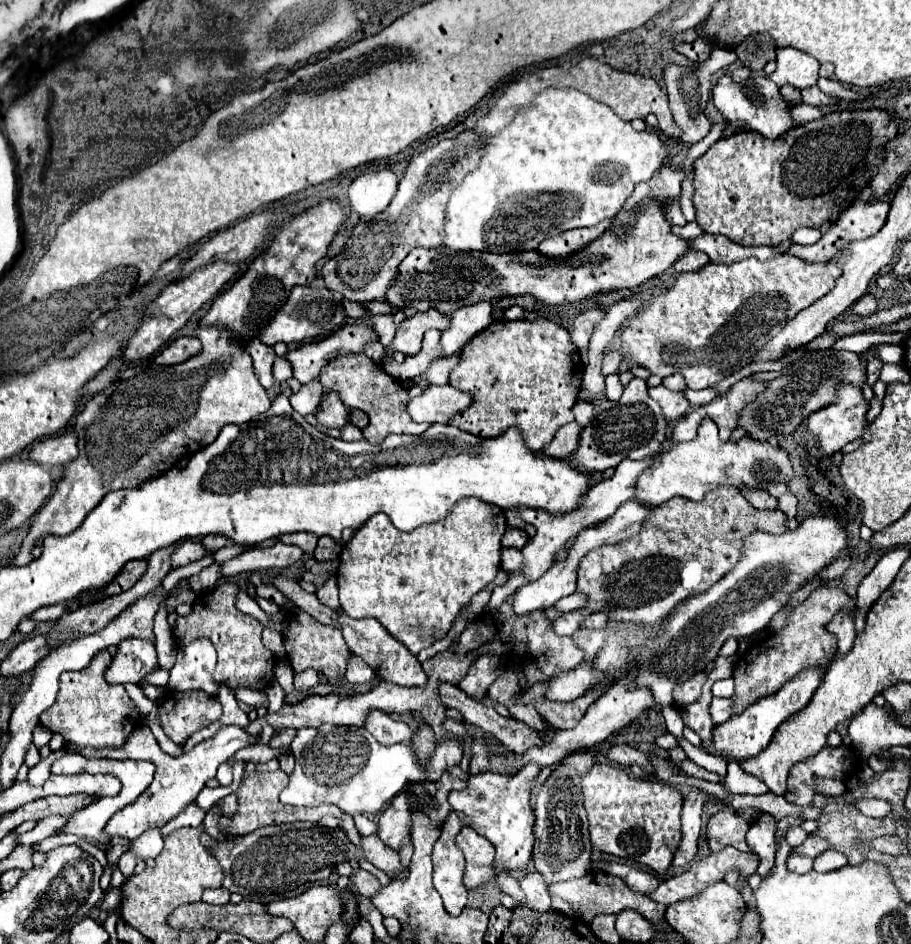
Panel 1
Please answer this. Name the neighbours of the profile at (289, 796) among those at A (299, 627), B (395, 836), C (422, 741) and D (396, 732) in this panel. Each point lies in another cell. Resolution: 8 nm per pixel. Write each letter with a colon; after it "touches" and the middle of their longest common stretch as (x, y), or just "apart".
A: apart
B: touches (390, 802)
C: touches (418, 756)
D: touches (383, 743)

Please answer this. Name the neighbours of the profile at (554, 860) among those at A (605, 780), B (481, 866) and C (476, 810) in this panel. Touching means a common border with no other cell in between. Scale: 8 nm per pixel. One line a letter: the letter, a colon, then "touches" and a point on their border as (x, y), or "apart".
A: touches (583, 801)
B: apart
C: touches (532, 827)

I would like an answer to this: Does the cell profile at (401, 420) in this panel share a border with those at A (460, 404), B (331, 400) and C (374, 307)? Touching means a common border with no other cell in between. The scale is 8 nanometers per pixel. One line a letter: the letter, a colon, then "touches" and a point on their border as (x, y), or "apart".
A: touches (410, 415)
B: touches (339, 398)
C: apart

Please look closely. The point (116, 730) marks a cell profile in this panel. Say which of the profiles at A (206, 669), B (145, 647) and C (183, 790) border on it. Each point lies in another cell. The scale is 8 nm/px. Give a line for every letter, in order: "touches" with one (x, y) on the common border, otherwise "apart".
A: apart
B: touches (105, 675)
C: touches (103, 747)

